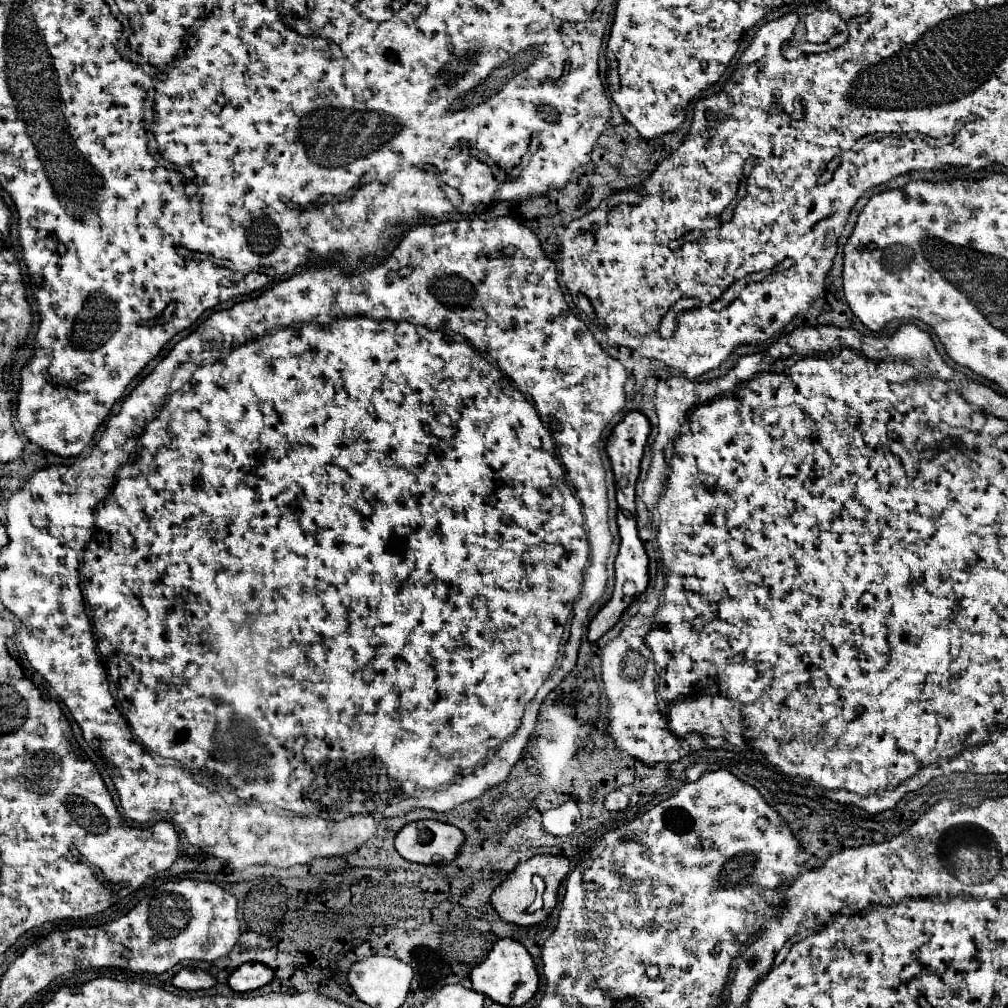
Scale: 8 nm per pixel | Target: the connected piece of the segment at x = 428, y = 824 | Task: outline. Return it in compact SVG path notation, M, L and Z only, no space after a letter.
M429 819L407 823L395 837L395 849L413 863L447 865L459 855L463 841L465 835L457 827Z

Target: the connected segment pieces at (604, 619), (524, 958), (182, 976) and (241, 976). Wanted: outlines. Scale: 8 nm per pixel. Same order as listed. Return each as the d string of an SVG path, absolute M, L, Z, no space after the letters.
M619 515L617 517L617 525L619 525L619 535L621 535L621 549L619 555L615 559L615 589L613 589L613 597L609 599L609 603L595 615L595 619L589 625L589 641L595 643L601 635L605 635L611 627L615 627L615 623L619 623L621 615L625 613L625 609L645 591L649 575L647 575L647 553L645 547L641 543L641 539L637 537L637 527L635 527L635 519Z
M499 939L493 945L487 959L471 971L471 983L473 983L473 989L477 993L483 993L485 997L493 999L499 1005L521 1007L527 1001L531 1001L533 995L537 993L539 975L535 971L531 955L527 953L527 949L519 941L515 941L515 939Z
M181 969L171 983L185 991L201 991L201 989L211 989L215 985L215 979L201 969Z
M243 963L229 977L229 987L233 991L237 991L237 993L247 993L247 991L255 991L255 989L271 983L273 977L275 977L275 973L267 965L261 965L261 963Z

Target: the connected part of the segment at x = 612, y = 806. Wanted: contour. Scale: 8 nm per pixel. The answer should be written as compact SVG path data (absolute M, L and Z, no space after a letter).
M613 791L605 799L605 809L609 809L609 811L623 811L627 805L629 805L629 799L621 791Z

